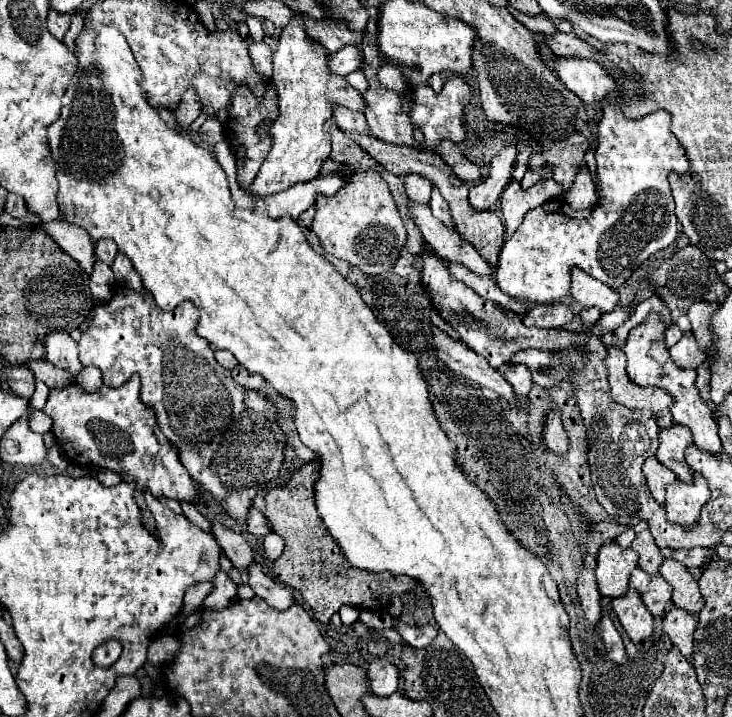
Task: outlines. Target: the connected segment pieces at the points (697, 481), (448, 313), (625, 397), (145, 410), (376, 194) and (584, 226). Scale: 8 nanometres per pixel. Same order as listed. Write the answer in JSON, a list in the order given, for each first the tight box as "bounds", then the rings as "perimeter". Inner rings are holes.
[{"bounds":[665,471,709,527],"perimeter":[[[695,471],[691,483],[675,479],[671,485],[667,485],[665,491],[667,491],[665,499],[667,519],[683,527],[695,525],[699,521],[701,507],[709,501],[709,487],[705,477],[701,477],[701,473]]]},{"bounds":[421,249,629,369],"perimeter":[[[423,249],[423,275],[421,275],[421,285],[425,291],[425,297],[431,301],[431,307],[443,317],[445,323],[451,325],[451,329],[457,333],[457,337],[469,345],[475,353],[483,355],[489,359],[489,365],[499,369],[509,361],[511,355],[515,355],[521,349],[541,349],[541,351],[551,351],[551,349],[561,349],[571,343],[581,343],[587,341],[589,335],[605,335],[609,331],[615,331],[619,325],[623,325],[629,319],[629,307],[617,309],[611,313],[605,313],[597,325],[589,331],[567,331],[567,329],[537,329],[537,327],[525,327],[523,321],[511,313],[509,309],[491,303],[483,297],[479,297],[473,289],[469,289],[465,283],[459,283],[457,279],[451,277],[449,269],[445,267],[443,259],[437,257],[433,251]]]},{"bounds":[607,343,673,413],"perimeter":[[[615,343],[607,347],[607,375],[611,397],[617,403],[633,409],[651,409],[655,413],[671,407],[673,399],[667,391],[659,387],[639,387],[629,381],[625,371],[625,353]]]},{"bounds":[43,377,203,535],"perimeter":[[[131,377],[125,385],[115,387],[115,389],[103,385],[95,393],[87,393],[81,385],[73,383],[73,385],[63,387],[63,389],[51,389],[49,399],[47,399],[45,407],[43,407],[43,413],[53,419],[53,435],[57,439],[57,445],[71,463],[95,465],[95,467],[101,467],[101,469],[109,469],[109,471],[119,473],[123,483],[135,483],[137,485],[135,501],[137,501],[137,505],[141,509],[143,527],[147,527],[147,531],[151,529],[153,535],[157,535],[155,519],[151,517],[151,513],[147,511],[147,505],[145,505],[145,493],[147,491],[157,499],[167,497],[167,499],[175,499],[179,503],[187,501],[191,505],[203,503],[203,495],[199,493],[199,489],[195,487],[191,475],[187,473],[187,469],[179,461],[179,451],[161,433],[161,429],[159,429],[159,425],[155,421],[155,411],[151,407],[143,405],[143,401],[139,397],[139,389],[141,389],[139,377]]]},{"bounds":[313,171,405,275],"perimeter":[[[375,171],[351,173],[351,183],[347,183],[337,195],[319,197],[313,231],[329,255],[349,261],[365,275],[381,275],[393,269],[405,245],[405,227],[395,201],[387,183]]]},{"bounds":[497,103,689,303],"perimeter":[[[603,103],[603,121],[597,127],[597,147],[595,147],[595,163],[597,163],[597,203],[583,211],[573,211],[565,201],[553,199],[543,203],[541,207],[531,209],[519,229],[511,239],[505,241],[503,251],[499,255],[497,265],[497,285],[503,293],[521,299],[525,303],[559,303],[569,295],[569,271],[571,267],[579,267],[591,277],[603,281],[605,285],[617,289],[621,287],[629,275],[653,253],[669,247],[677,233],[677,217],[675,217],[675,201],[671,197],[669,187],[669,171],[687,173],[689,161],[685,157],[683,147],[675,139],[669,129],[671,115],[667,111],[657,111],[635,121],[623,117],[621,107],[617,103]]]}]

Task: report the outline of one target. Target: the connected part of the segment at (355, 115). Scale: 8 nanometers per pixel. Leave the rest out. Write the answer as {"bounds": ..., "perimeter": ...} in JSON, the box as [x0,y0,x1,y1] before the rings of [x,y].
{"bounds":[335,105,367,133],"perimeter":[[[335,105],[335,121],[339,125],[341,131],[349,131],[349,133],[367,133],[367,121],[365,115],[359,111],[351,111],[351,109],[343,109],[341,105]]]}

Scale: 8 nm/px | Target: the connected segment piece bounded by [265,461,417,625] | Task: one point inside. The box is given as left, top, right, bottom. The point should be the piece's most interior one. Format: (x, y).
(311, 563)

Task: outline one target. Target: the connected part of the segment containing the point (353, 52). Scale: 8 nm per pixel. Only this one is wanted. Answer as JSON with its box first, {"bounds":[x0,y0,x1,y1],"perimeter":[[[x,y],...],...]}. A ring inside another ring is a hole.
{"bounds":[329,45,363,77],"perimeter":[[[347,45],[347,47],[339,49],[337,53],[333,53],[329,59],[331,71],[341,77],[345,77],[347,73],[351,73],[355,69],[361,69],[361,65],[363,65],[363,55],[357,45]]]}

